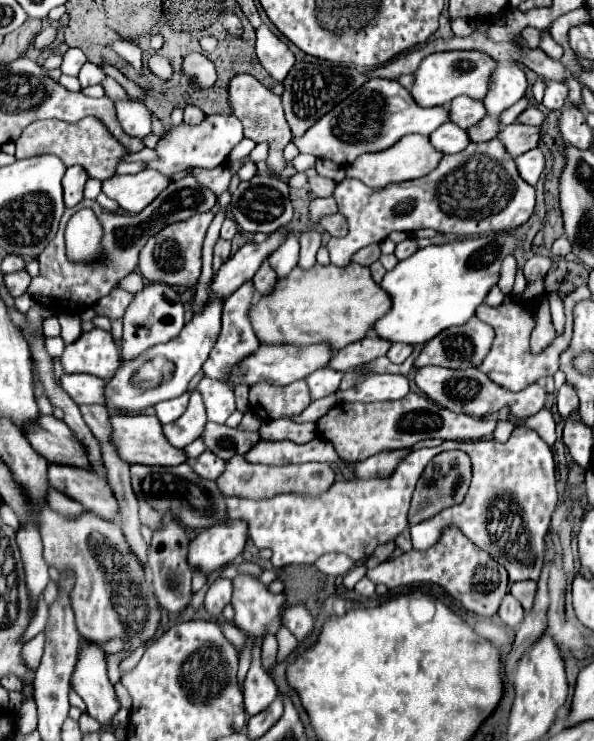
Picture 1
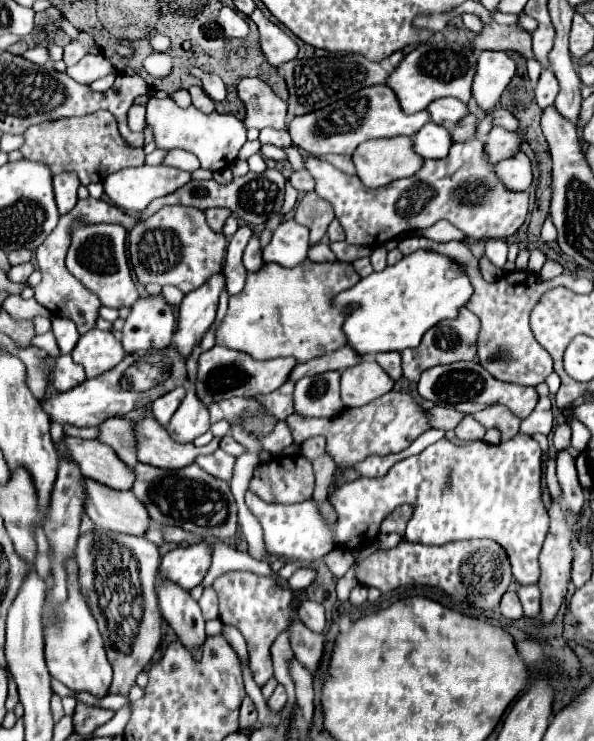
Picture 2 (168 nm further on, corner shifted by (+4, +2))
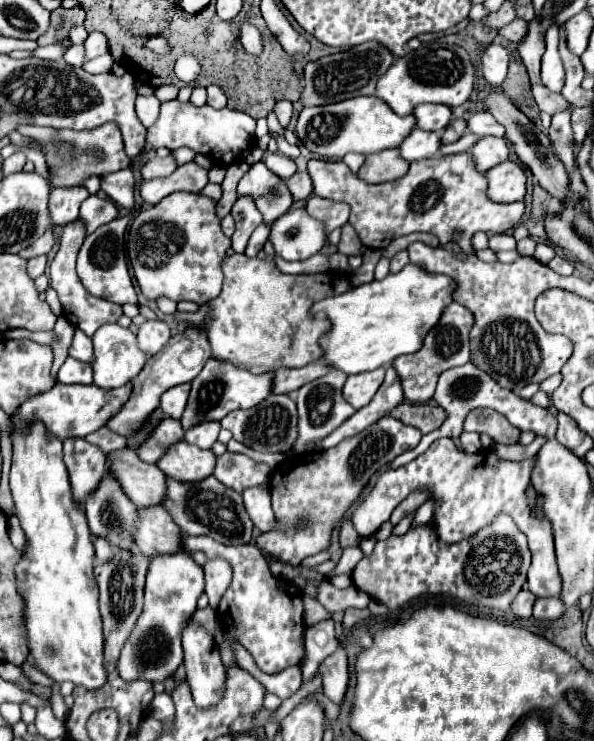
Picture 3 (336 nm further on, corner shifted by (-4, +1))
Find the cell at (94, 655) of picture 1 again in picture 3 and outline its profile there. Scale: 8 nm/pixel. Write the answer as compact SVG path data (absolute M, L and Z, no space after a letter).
M40 422L30 426L30 432L16 432L12 436L14 460L10 470L10 490L16 506L16 516L26 534L26 546L18 560L14 574L18 594L24 600L24 628L28 650L34 666L54 682L82 684L88 690L96 690L106 682L106 670L102 666L104 638L102 618L98 612L98 584L94 578L94 546L88 530L84 508L74 502L66 466L62 462L62 442L50 434Z

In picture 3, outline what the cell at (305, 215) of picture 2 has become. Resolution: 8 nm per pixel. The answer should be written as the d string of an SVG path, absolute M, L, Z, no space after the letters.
M312 196L308 198L306 210L312 218L326 222L328 232L332 232L334 228L340 228L348 222L348 214L350 214L350 206L342 204L342 202L334 202L334 200L326 200L320 196Z

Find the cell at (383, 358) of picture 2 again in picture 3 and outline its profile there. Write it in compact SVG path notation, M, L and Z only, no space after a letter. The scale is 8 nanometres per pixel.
M390 366L390 368L386 368L386 378L384 378L382 386L378 388L378 392L374 394L372 402L368 406L360 408L354 416L350 416L338 430L334 430L334 434L330 434L322 442L318 442L316 448L332 448L338 442L342 442L344 438L356 436L358 432L362 432L370 424L384 418L390 410L394 410L402 402L404 402L402 386L398 382L398 376L394 374L394 368Z

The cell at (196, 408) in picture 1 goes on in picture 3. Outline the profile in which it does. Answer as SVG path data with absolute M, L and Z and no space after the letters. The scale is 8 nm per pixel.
M202 422L202 424L186 430L184 440L198 448L210 450L212 444L218 440L218 432L220 432L220 422Z

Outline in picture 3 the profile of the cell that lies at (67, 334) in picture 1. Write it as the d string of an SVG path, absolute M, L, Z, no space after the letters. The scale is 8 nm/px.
M76 330L76 334L74 334L74 340L72 340L72 346L70 346L68 354L70 354L72 358L78 358L78 360L86 362L86 364L92 364L92 360L94 360L92 340L90 340L86 334L82 334L82 330Z

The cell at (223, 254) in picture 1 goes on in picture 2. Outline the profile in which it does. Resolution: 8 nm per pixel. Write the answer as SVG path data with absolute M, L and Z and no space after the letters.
M208 209L208 211L204 211L204 213L206 213L206 221L208 221L210 229L216 231L216 233L222 233L224 221L232 215L232 213L226 211L226 209Z

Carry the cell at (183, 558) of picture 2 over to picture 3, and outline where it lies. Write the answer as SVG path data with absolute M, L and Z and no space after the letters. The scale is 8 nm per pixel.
M188 552L158 556L150 562L144 584L144 610L126 640L120 658L118 674L126 682L146 680L164 682L182 664L182 632L196 610L196 600L204 592L204 572Z

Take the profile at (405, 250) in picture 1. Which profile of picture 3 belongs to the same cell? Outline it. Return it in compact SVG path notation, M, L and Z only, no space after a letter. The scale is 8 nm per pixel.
M402 250L402 252L398 252L398 254L390 260L390 274L400 272L406 264L408 264L408 252L406 252L406 250Z

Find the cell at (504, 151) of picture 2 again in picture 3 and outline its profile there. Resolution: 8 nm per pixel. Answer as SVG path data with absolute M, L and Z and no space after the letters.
M480 138L476 144L470 148L472 160L476 164L478 172L488 172L492 166L508 160L510 148L504 138Z

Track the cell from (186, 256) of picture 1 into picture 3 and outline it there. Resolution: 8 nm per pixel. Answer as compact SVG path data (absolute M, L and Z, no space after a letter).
M176 192L136 214L126 230L128 230L130 266L140 286L140 292L144 294L146 300L154 302L156 298L166 296L174 302L190 300L202 304L220 294L222 290L220 262L226 256L226 250L230 248L230 240L220 230L220 218L216 216L216 200L194 192Z

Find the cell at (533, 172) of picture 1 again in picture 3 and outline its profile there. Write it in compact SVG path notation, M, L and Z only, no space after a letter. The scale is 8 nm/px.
M510 160L490 168L486 172L488 178L488 190L486 196L492 202L498 204L510 204L524 200L526 194L526 174L520 168L520 164L514 164Z

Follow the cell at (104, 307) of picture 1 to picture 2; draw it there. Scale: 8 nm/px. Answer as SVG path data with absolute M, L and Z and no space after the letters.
M82 219L72 223L72 243L66 255L68 271L82 281L82 285L94 291L104 307L120 309L130 307L138 299L136 285L130 275L128 259L126 259L126 231L122 225L110 223L86 223Z

